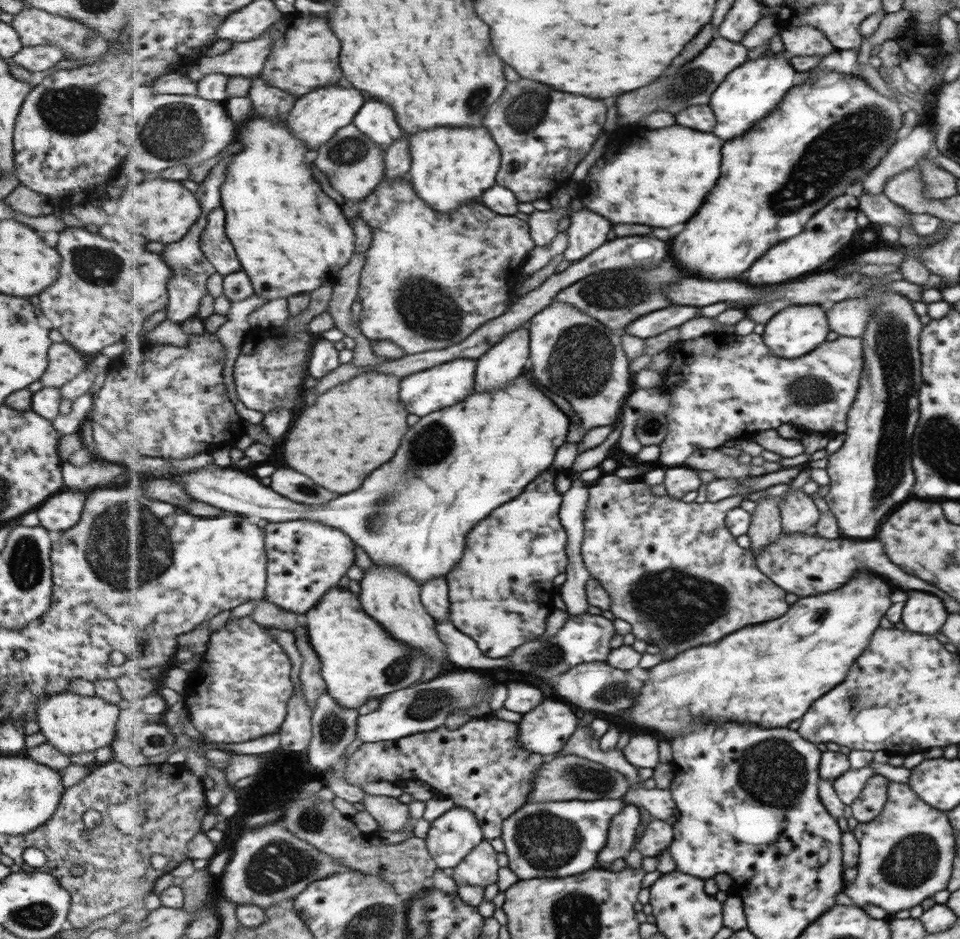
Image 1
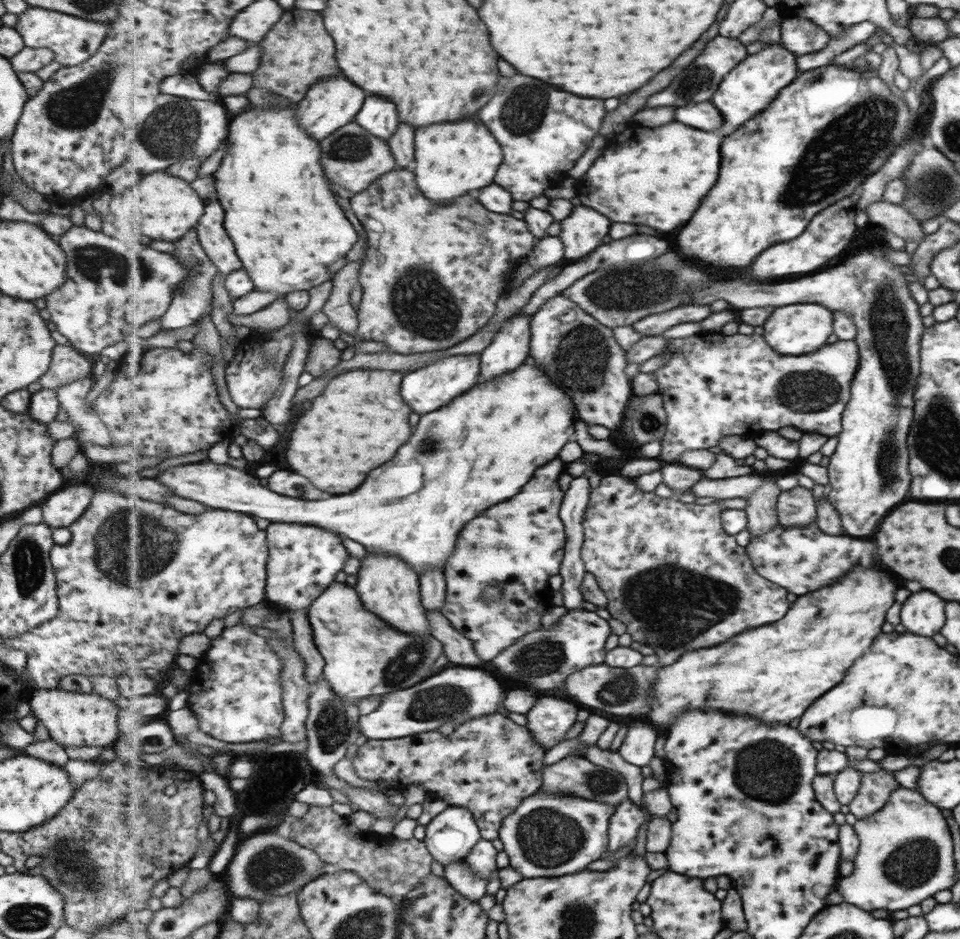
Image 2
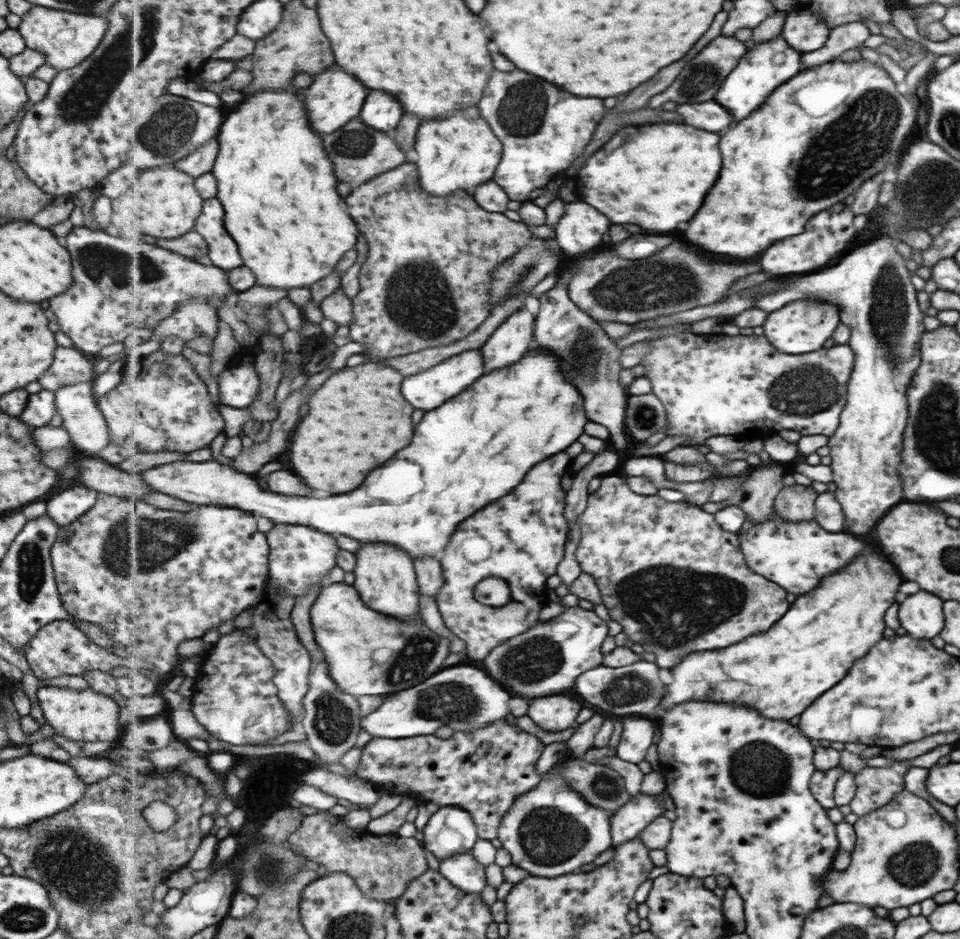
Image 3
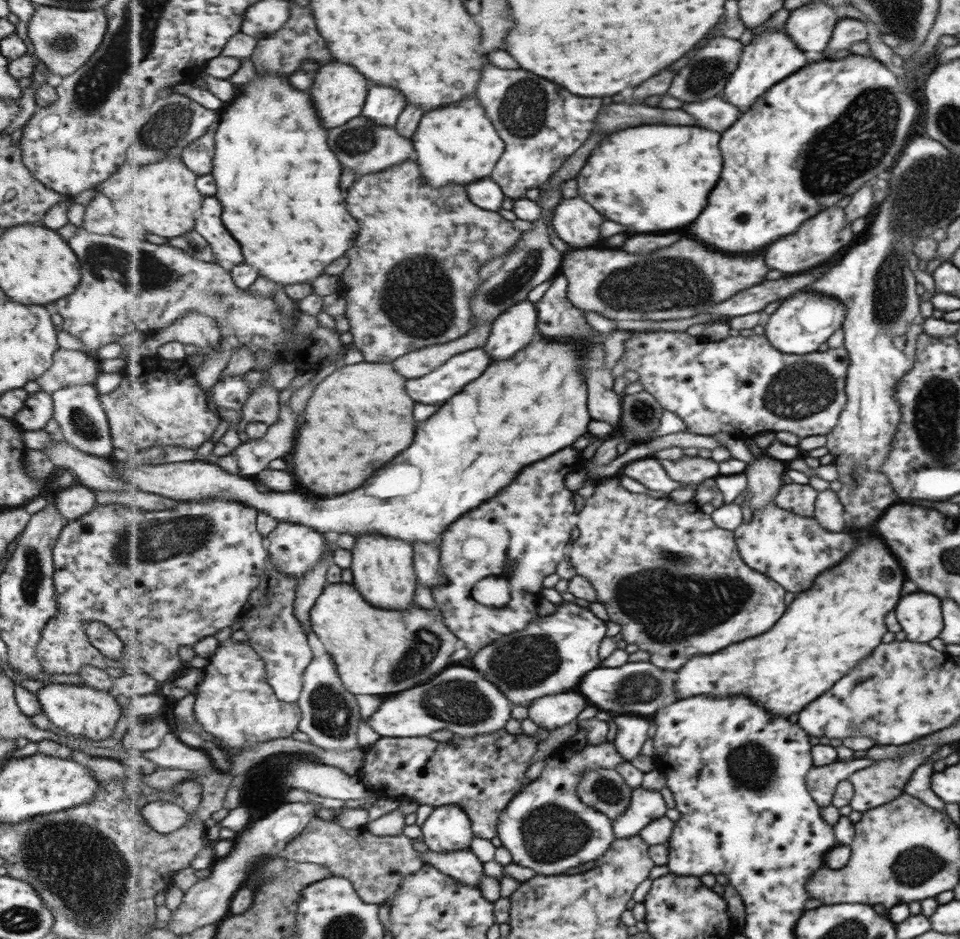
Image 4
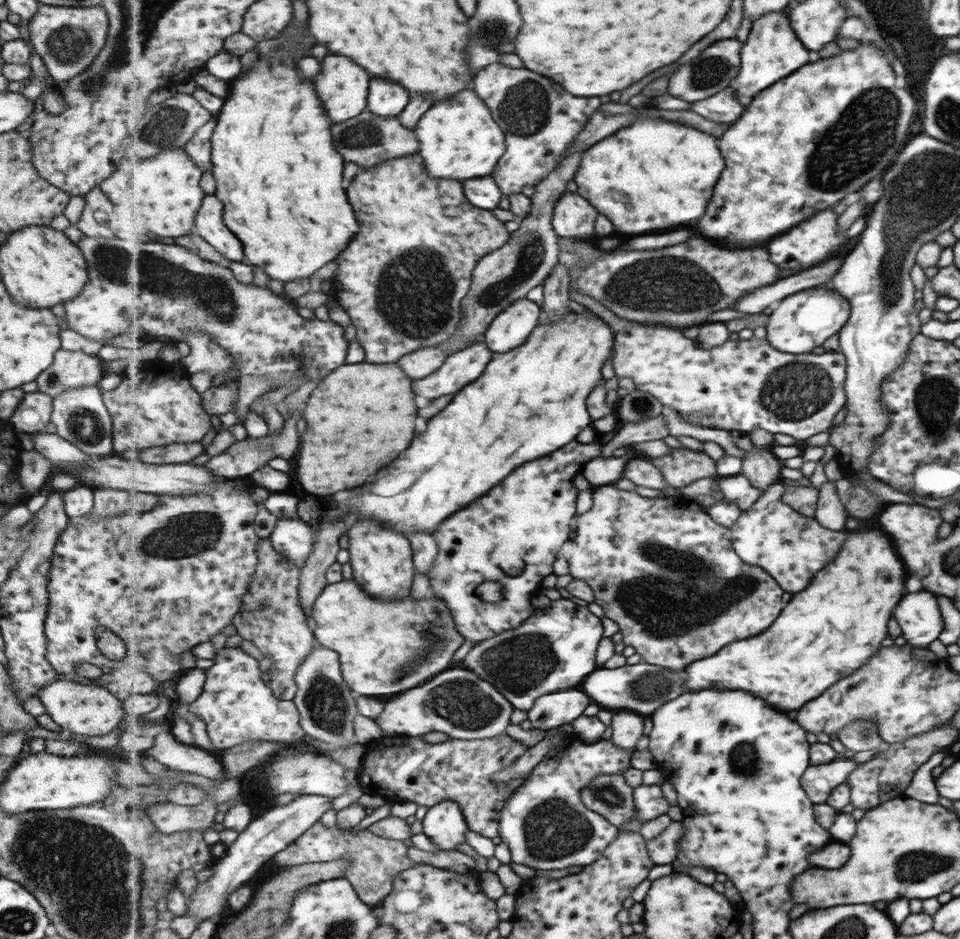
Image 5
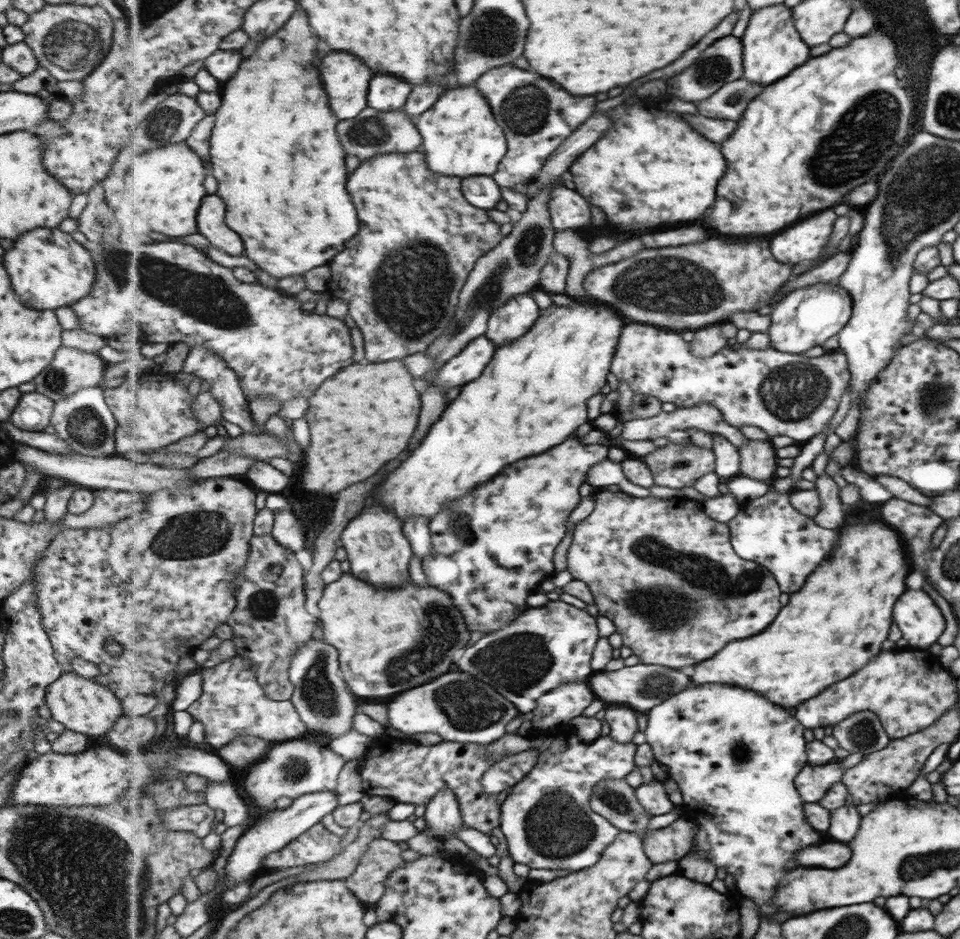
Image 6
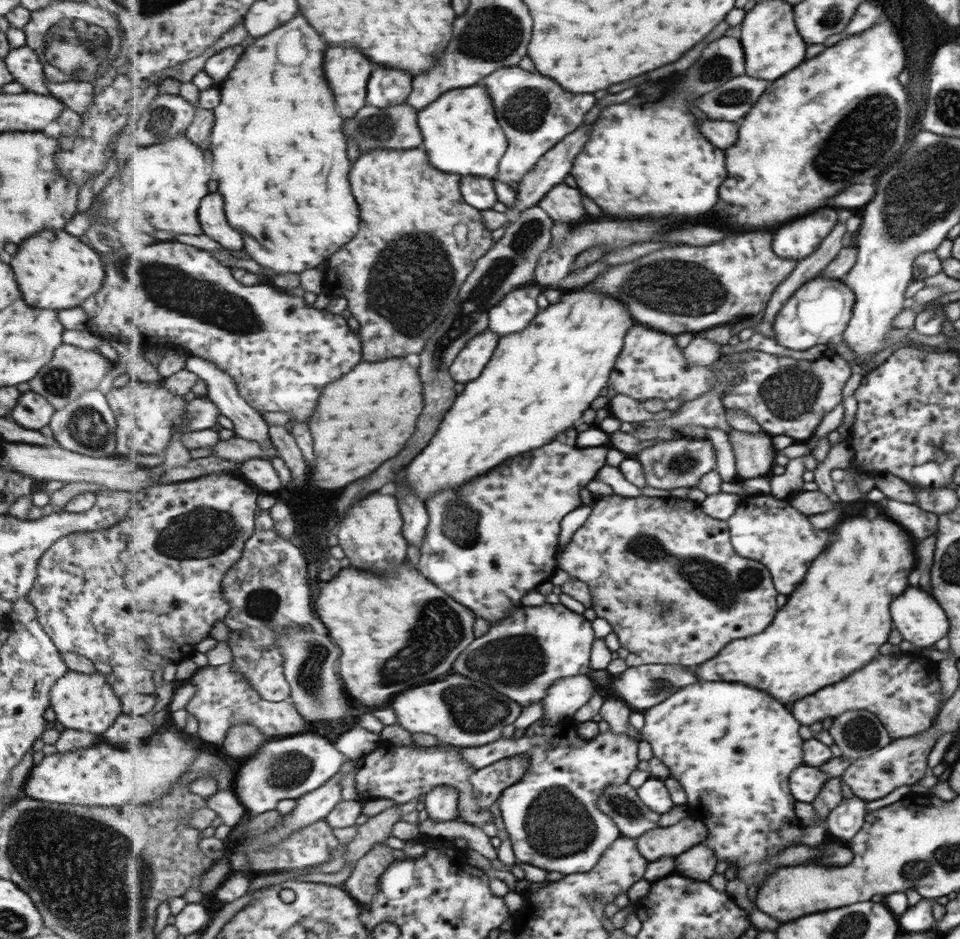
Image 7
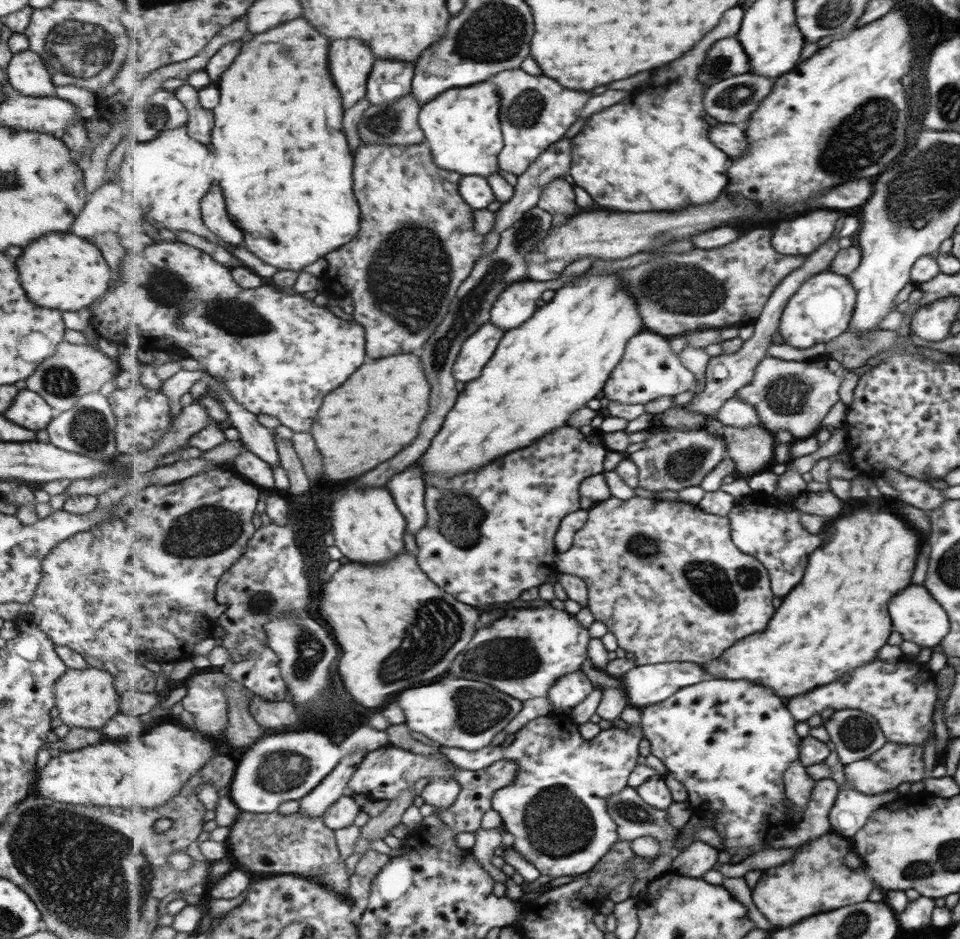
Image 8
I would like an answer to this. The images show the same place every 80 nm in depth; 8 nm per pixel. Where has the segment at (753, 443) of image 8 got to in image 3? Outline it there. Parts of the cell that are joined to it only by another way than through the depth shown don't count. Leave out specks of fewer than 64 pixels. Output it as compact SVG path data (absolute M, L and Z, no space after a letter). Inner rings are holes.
M781 463L767 464L751 468L751 476L747 480L747 498L741 502L741 508L753 518L755 524L761 524L776 512L778 494L784 489L785 470Z

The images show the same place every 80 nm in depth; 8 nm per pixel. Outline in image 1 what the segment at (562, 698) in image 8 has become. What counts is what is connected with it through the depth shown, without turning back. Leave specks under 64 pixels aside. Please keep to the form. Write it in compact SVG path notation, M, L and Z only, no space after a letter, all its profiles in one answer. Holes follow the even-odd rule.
M546 698L537 708L523 715L520 726L521 746L535 754L558 754L579 724L575 709L565 700Z

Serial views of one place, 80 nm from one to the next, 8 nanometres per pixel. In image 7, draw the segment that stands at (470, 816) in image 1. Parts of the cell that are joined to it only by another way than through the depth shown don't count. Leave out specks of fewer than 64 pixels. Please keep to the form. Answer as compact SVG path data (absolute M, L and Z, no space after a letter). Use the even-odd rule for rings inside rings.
M454 786L435 787L426 794L424 803L429 817L437 822L455 821L459 818L460 792Z

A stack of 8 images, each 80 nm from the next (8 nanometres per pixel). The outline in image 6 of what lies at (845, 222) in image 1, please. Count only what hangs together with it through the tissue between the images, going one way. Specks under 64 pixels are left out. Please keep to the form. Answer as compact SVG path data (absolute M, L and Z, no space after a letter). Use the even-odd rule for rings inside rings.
M823 210L821 214L815 214L803 222L797 222L793 224L793 228L773 238L773 254L777 254L777 260L785 264L795 264L801 260L813 261L820 256L821 248L825 250L825 242L827 242L827 236L832 234L833 226L835 226L835 214L831 210Z

